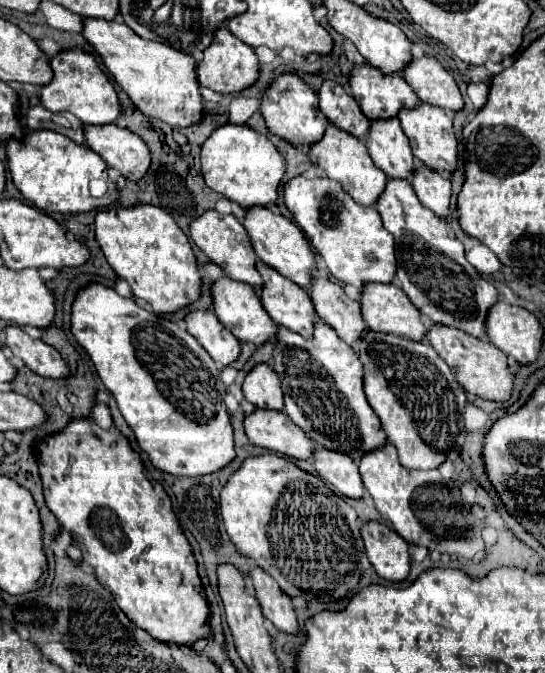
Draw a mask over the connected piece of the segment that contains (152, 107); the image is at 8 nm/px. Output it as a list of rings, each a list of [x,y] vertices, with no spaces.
[[[82,18],[82,26],[84,30],[80,34],[100,54],[106,70],[142,114],[172,126],[190,126],[202,118],[202,98],[194,74],[196,60],[190,54],[154,40],[144,40],[132,28],[116,20]]]

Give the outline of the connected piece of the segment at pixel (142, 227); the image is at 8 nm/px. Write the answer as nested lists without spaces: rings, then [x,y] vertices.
[[[134,204],[130,208],[118,206],[118,208],[100,210],[94,218],[94,234],[96,234],[96,242],[100,244],[108,264],[112,266],[112,270],[130,284],[134,298],[146,300],[156,314],[176,312],[176,310],[192,304],[194,300],[198,300],[202,276],[198,272],[196,256],[190,248],[186,234],[178,228],[174,218],[170,218],[170,214],[166,214],[166,210],[162,210],[158,206],[150,206],[150,204]]]

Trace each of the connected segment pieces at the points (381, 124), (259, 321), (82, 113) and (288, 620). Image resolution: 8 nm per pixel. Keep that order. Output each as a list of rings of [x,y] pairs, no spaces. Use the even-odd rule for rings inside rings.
[[[380,118],[370,122],[366,148],[372,162],[390,178],[410,178],[414,156],[398,118]]]
[[[228,276],[218,278],[212,286],[210,286],[210,296],[212,296],[212,304],[214,304],[214,312],[218,316],[218,320],[242,342],[252,342],[256,346],[260,346],[262,342],[266,342],[268,338],[272,338],[276,334],[276,324],[272,322],[272,318],[266,314],[266,310],[260,304],[260,298],[256,296],[254,288],[250,284],[242,284],[236,280],[230,280]]]
[[[70,48],[62,50],[50,58],[50,68],[54,72],[52,82],[40,88],[40,104],[50,112],[70,112],[78,116],[84,124],[110,124],[116,122],[120,112],[120,102],[116,90],[108,76],[100,70],[92,54]]]
[[[254,568],[250,572],[256,600],[262,606],[262,614],[282,632],[296,634],[298,632],[298,620],[294,614],[294,606],[290,598],[280,590],[276,580],[268,576],[262,568]]]

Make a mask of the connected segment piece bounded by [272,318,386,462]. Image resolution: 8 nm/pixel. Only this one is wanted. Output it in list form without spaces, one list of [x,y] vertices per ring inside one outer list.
[[[320,318],[314,322],[312,338],[302,338],[296,332],[280,328],[274,352],[272,368],[282,382],[284,408],[290,420],[316,444],[348,454],[356,462],[364,452],[386,444],[386,434],[382,434],[378,416],[362,390],[362,362],[352,346],[340,340],[334,328]]]

